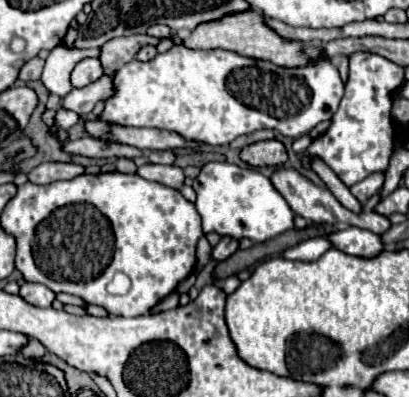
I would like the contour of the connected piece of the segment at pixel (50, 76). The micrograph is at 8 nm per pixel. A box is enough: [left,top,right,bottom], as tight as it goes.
[43,44,99,96]

